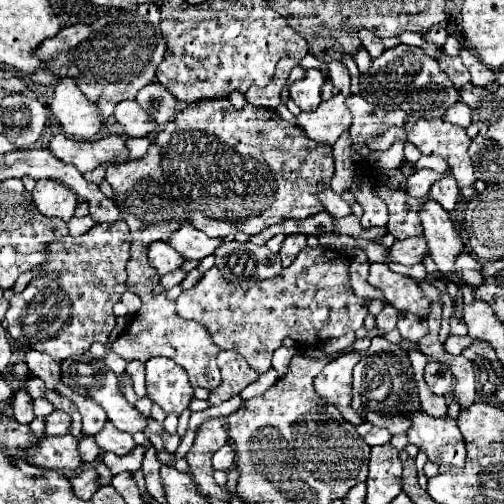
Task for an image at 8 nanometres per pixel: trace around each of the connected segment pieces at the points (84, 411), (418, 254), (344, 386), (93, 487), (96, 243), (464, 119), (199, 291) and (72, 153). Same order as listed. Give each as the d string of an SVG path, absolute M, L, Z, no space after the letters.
M71 393L69 399L79 407L79 413L83 417L83 433L85 435L97 435L107 421L105 411L91 397L81 397L77 393Z
M423 235L395 241L389 249L391 259L403 265L415 265L424 262L424 256L430 254L429 247Z
M353 351L325 365L325 369L317 375L315 381L317 393L321 393L321 397L333 401L333 405L341 409L351 407L351 373L359 361L361 361L361 353Z
M85 467L85 471L73 477L71 483L73 483L73 491L77 493L77 497L83 497L83 501L89 501L93 493L99 489L99 475L93 467Z
M123 219L115 223L97 223L89 233L81 237L67 237L57 241L55 245L49 245L49 261L41 265L45 275L33 279L23 293L11 297L11 305L5 313L9 335L21 347L49 353L55 361L65 361L71 359L73 355L83 355L97 341L107 345L109 335L115 327L113 305L127 291L125 265L129 261L129 245L131 245L131 233Z
M455 103L447 109L445 119L453 125L461 125L461 127L469 127L471 125L471 107L465 103Z
M305 247L299 253L299 257L293 261L293 265L285 269L281 275L277 275L271 281L263 281L263 287L247 287L247 289L239 285L235 287L226 281L218 267L213 266L213 287L209 285L209 273L205 273L205 277L193 289L187 289L179 295L177 313L183 319L193 319L205 325L213 341L221 349L237 351L239 355L243 355L251 369L263 375L271 369L271 355L277 347L281 347L281 341L285 337L291 337L295 343L301 343L301 345L321 347L327 339L341 337L349 331L357 331L363 325L363 319L369 313L367 299L361 299L355 295L349 283L349 263L351 259L345 253L337 253L325 247Z
M55 135L49 141L49 151L59 161L75 165L81 173L93 171L107 161L127 161L127 147L119 135L109 135L99 141L75 141L67 135Z

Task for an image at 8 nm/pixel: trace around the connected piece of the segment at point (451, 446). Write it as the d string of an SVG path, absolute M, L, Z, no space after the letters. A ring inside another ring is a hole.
M453 401L449 413L443 419L425 415L423 411L411 417L411 427L407 431L409 443L417 445L427 453L429 461L437 465L465 465L465 441L457 427L457 415L461 405Z

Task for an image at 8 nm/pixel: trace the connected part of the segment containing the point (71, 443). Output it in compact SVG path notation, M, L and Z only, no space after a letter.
M47 437L41 441L41 449L27 449L29 463L41 469L69 469L83 467L77 437Z

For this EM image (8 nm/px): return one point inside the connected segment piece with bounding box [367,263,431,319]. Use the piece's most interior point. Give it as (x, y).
(404, 294)

